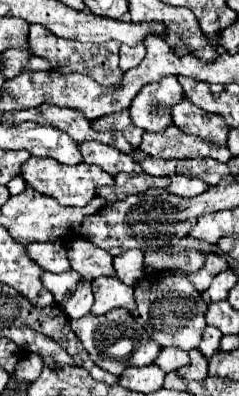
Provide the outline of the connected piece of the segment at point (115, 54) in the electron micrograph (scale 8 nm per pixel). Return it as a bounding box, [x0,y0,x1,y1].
[29,24,123,88]

